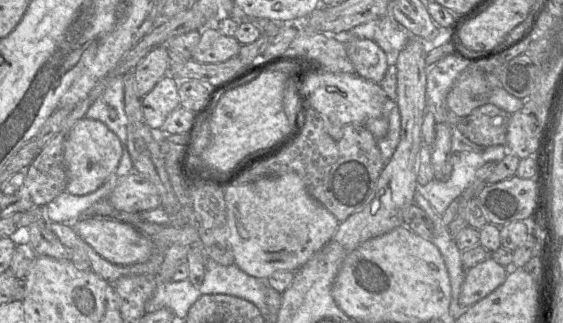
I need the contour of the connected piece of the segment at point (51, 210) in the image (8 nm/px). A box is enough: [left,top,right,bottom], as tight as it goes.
[39,190,97,225]

